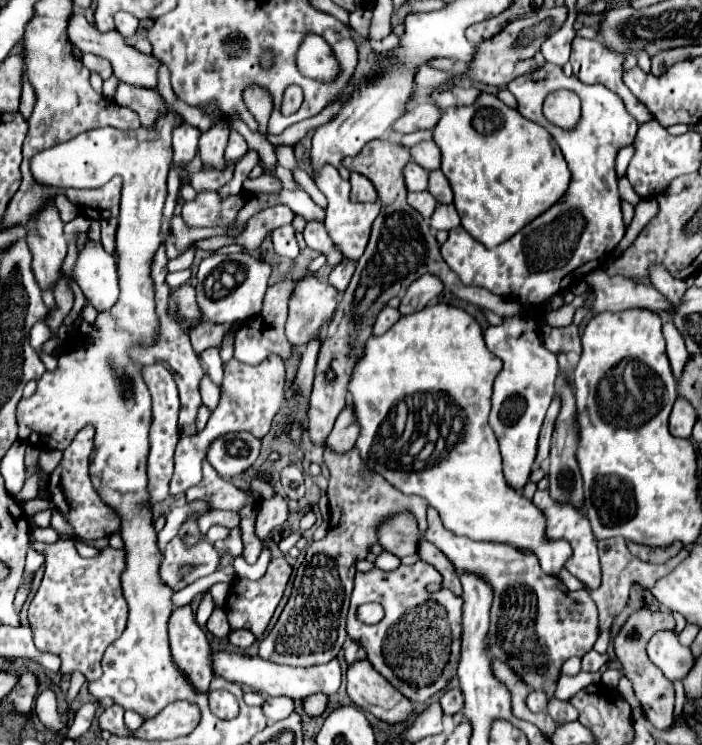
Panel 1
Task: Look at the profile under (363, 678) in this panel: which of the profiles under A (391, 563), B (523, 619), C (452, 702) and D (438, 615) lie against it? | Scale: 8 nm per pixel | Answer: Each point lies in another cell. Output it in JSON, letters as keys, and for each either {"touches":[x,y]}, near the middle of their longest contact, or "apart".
{"A":"apart","B":"apart","C":"apart","D":{"touches":[388,681]}}

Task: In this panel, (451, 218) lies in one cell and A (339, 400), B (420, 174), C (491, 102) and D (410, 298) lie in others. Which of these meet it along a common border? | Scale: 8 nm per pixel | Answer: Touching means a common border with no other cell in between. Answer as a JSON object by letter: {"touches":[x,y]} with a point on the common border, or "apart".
{"A":{"touches":[431,227]},"B":"apart","C":{"touches":[457,213]},"D":"apart"}

